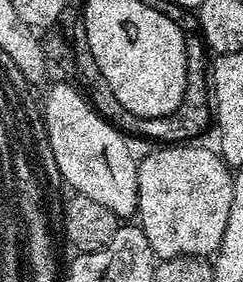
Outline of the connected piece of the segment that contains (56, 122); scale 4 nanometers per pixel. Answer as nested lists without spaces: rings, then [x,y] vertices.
[[[65,82],[53,85],[46,94],[41,118],[45,120],[45,140],[59,178],[68,183],[74,193],[87,196],[118,218],[132,217],[139,206],[138,161],[126,149],[126,135],[96,111],[80,89]]]

